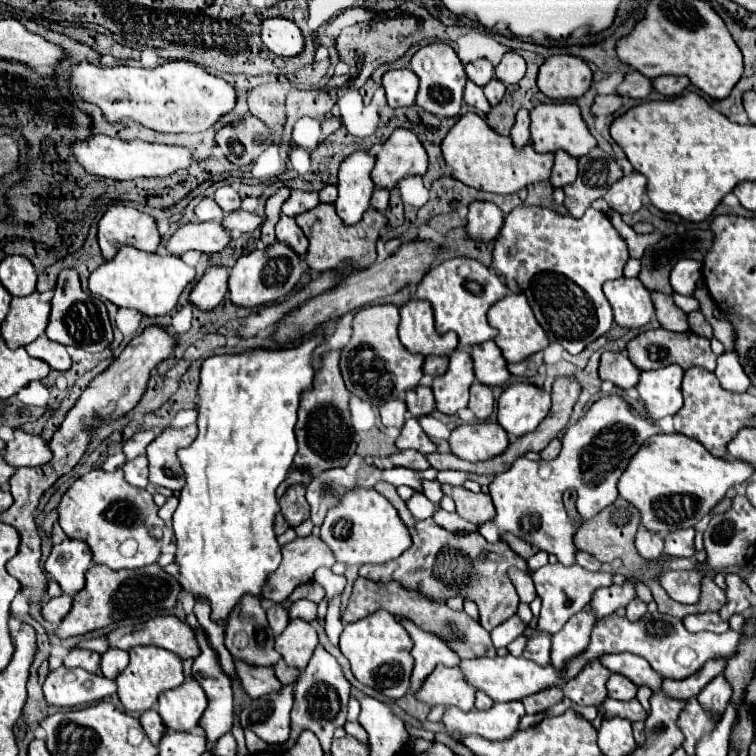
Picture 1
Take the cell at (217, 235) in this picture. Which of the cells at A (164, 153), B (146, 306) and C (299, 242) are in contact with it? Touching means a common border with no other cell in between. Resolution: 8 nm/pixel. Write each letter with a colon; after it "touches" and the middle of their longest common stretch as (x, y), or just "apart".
A: apart
B: touches (172, 254)
C: apart

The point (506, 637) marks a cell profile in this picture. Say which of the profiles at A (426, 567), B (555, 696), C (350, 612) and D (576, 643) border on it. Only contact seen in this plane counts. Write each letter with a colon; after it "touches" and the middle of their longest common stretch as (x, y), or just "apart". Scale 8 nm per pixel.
A: touches (503, 622)
B: apart
C: touches (492, 642)
D: apart

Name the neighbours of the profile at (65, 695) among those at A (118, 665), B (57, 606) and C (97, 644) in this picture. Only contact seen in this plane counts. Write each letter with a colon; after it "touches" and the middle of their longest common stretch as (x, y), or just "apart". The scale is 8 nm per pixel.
A: touches (106, 676)
B: apart
C: apart

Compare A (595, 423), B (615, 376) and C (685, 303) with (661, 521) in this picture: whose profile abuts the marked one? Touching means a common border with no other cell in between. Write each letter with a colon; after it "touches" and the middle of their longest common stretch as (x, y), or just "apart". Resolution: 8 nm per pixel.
A: touches (630, 458)
B: apart
C: apart

